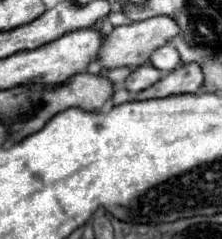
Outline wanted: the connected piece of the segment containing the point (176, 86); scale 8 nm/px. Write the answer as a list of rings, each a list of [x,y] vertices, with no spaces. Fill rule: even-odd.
[[[187,63],[177,67],[175,71],[171,71],[167,75],[167,79],[163,77],[161,81],[157,81],[155,85],[151,85],[149,89],[143,89],[135,95],[135,99],[157,99],[163,95],[177,95],[177,93],[197,93],[203,87],[203,71],[197,63]]]

